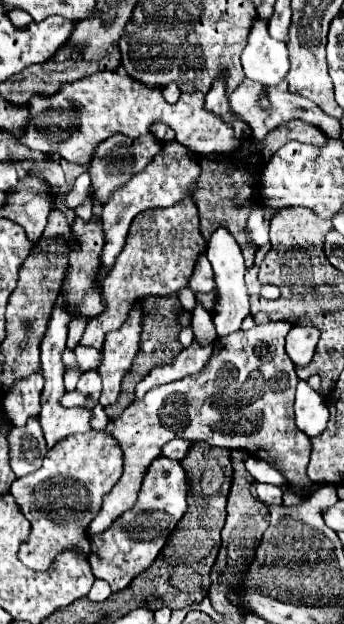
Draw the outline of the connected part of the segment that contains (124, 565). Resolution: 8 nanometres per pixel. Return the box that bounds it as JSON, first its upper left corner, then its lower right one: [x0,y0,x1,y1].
[88,458,186,590]

